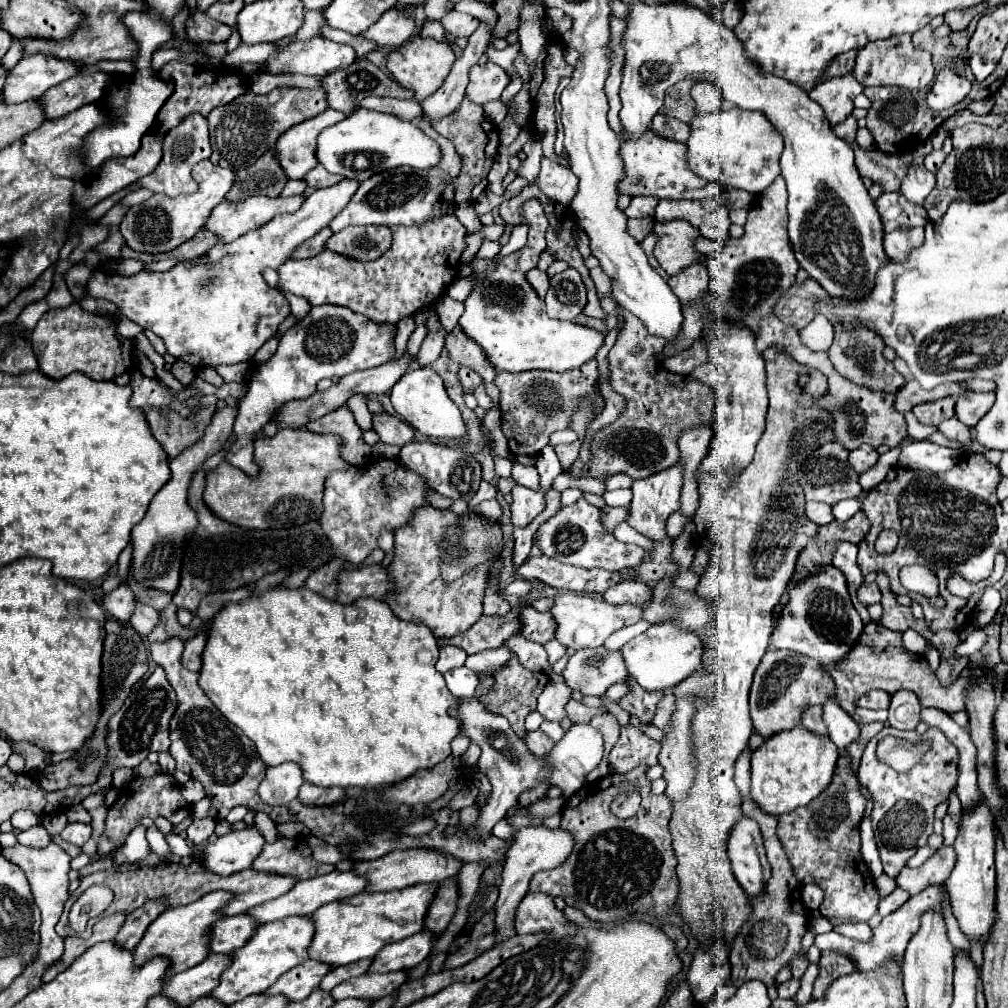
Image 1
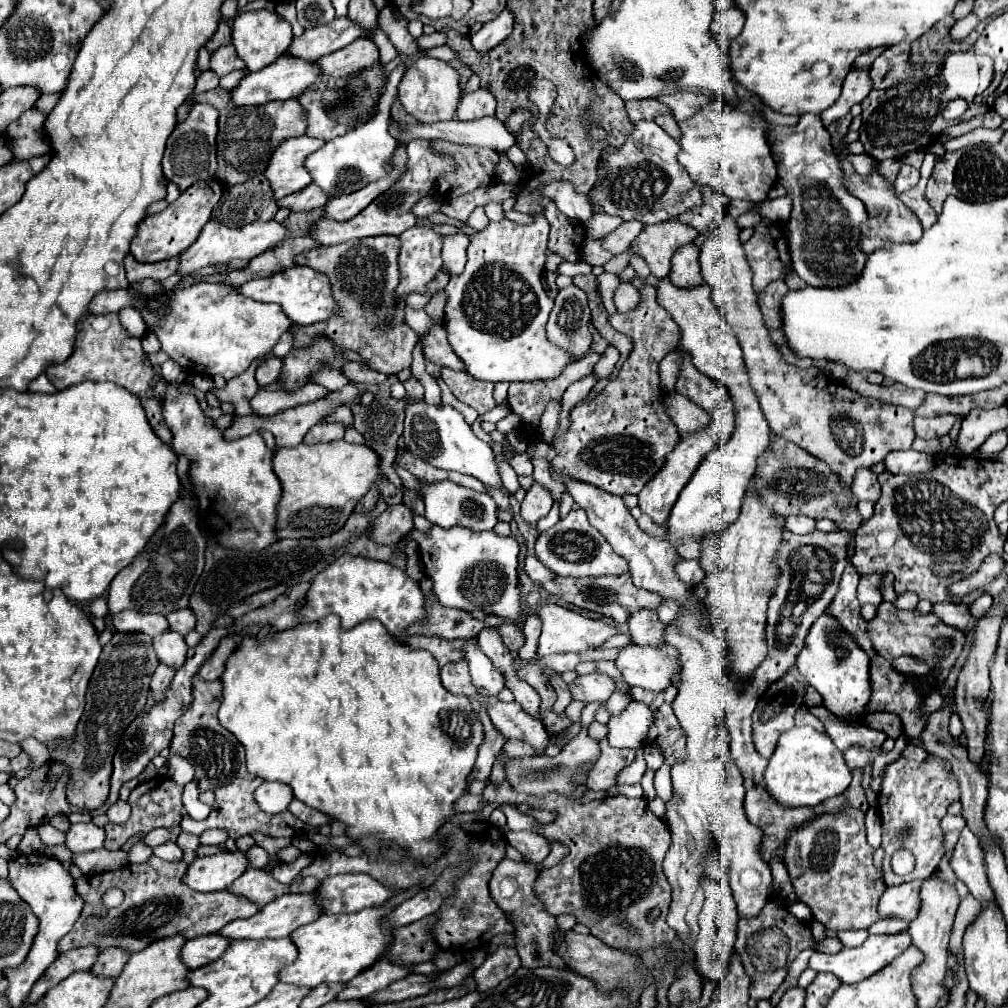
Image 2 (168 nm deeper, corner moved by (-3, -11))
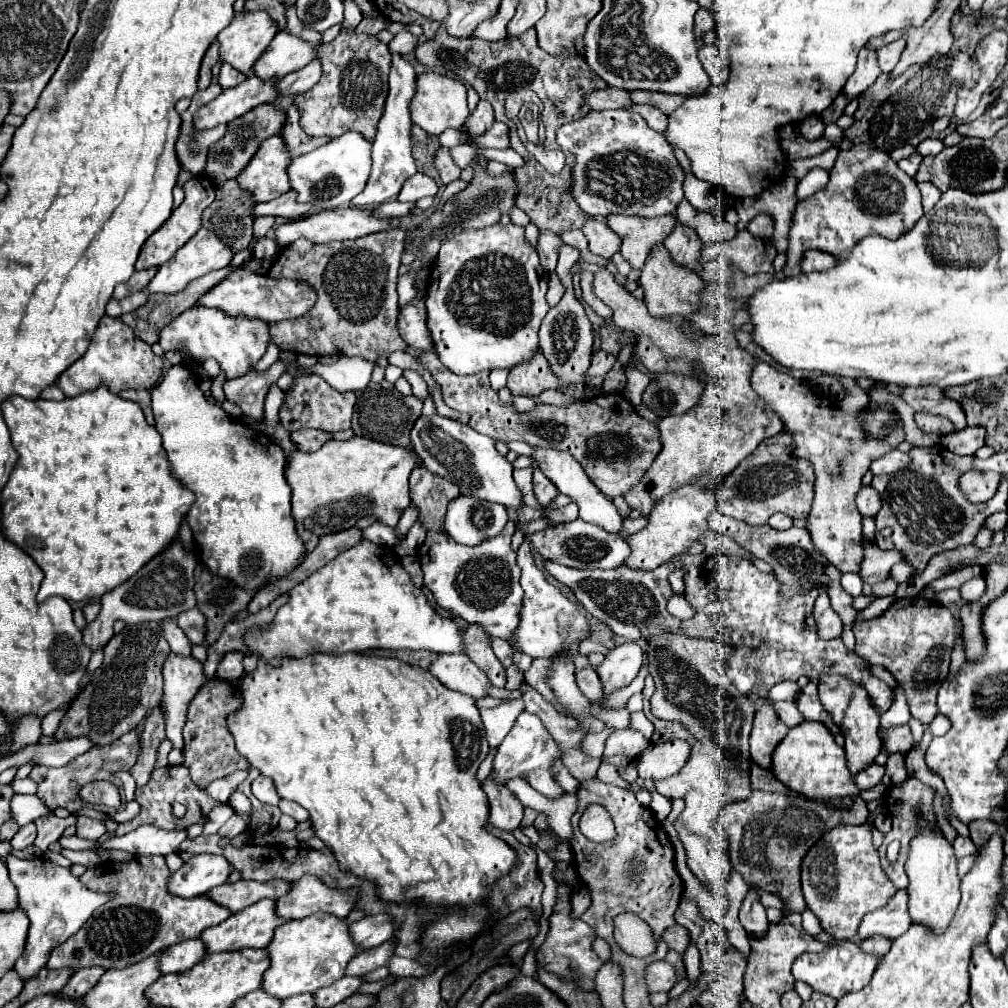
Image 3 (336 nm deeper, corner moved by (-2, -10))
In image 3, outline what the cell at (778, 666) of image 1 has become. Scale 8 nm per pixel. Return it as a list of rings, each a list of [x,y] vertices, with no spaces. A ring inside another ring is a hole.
[[[764,699],[754,715],[754,725],[750,733],[750,755],[752,761],[762,765],[764,769],[770,769],[772,765],[772,751],[782,741],[782,737],[788,733],[788,727],[780,721],[774,705],[770,705],[768,699]]]

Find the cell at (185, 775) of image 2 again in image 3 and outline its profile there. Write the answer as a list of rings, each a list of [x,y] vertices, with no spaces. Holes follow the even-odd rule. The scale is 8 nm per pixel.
[[[170,653],[166,657],[166,663],[162,667],[162,675],[164,675],[164,697],[162,697],[162,711],[166,715],[166,737],[170,739],[174,749],[182,749],[184,741],[182,741],[182,725],[186,721],[186,711],[190,701],[194,699],[194,695],[198,693],[198,689],[206,683],[206,677],[202,677],[202,663],[196,661],[192,655],[184,657],[184,655],[176,655]]]

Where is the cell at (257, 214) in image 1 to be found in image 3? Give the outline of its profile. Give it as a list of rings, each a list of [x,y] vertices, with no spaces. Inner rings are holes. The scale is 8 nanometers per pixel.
[[[200,229],[184,247],[180,247],[180,251],[170,259],[166,261],[156,277],[150,281],[148,285],[148,293],[178,293],[186,287],[186,283],[190,283],[192,279],[198,279],[210,271],[216,271],[216,269],[222,269],[226,265],[230,265],[234,253],[232,253],[232,247],[222,243],[212,231],[208,229]]]

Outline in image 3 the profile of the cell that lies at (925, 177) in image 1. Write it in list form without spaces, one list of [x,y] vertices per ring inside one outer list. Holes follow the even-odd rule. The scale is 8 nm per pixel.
[[[912,153],[908,159],[898,161],[898,167],[900,167],[900,169],[902,169],[902,171],[908,175],[908,177],[916,177],[920,163],[922,163],[922,157],[920,157],[918,153]]]

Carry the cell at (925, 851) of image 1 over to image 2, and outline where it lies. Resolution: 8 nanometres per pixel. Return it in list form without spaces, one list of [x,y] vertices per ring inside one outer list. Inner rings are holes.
[[[967,826],[961,830],[959,842],[951,858],[951,868],[955,870],[957,878],[965,882],[969,892],[983,904],[983,908],[995,902],[995,894],[987,880],[985,852],[979,844],[979,838]]]

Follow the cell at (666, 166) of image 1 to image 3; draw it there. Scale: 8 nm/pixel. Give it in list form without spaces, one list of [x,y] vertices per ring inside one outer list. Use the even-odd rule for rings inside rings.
[[[590,111],[578,121],[566,123],[556,133],[556,143],[576,153],[576,167],[574,167],[574,183],[572,183],[572,197],[580,205],[584,213],[592,217],[598,215],[626,215],[626,217],[660,217],[672,215],[680,201],[684,199],[682,183],[684,183],[684,169],[680,167],[678,159],[674,157],[674,149],[666,141],[662,133],[656,133],[642,121],[642,117],[634,111]]]

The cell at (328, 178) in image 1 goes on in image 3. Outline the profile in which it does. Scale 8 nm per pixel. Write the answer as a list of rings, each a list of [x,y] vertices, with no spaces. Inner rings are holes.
[[[288,191],[284,195],[280,195],[278,199],[272,199],[268,203],[258,203],[256,209],[254,209],[254,215],[260,217],[260,215],[274,215],[274,217],[286,217],[286,219],[300,219],[304,217],[312,205],[306,205],[306,203],[298,203],[296,201],[296,195],[294,191]]]

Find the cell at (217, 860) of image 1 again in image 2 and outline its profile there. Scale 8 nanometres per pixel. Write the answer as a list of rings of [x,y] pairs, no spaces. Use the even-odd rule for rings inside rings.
[[[221,852],[215,856],[195,858],[187,866],[183,880],[195,892],[225,890],[247,870],[247,856],[243,852]]]

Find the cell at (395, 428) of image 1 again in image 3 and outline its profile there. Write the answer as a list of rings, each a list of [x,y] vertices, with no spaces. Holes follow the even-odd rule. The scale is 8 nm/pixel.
[[[422,465],[410,473],[410,499],[420,509],[420,519],[424,519],[426,529],[442,531],[442,525],[438,525],[438,521],[442,521],[442,513],[446,513],[446,501],[458,495],[458,485],[430,473]]]

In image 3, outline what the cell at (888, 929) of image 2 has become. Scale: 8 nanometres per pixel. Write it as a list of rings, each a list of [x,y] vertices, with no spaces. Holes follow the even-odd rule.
[[[880,935],[860,941],[860,947],[862,947],[866,953],[876,953],[876,955],[880,955],[880,957],[884,957],[884,955],[890,951],[890,945],[892,945],[892,939],[886,939],[886,937],[880,937]]]

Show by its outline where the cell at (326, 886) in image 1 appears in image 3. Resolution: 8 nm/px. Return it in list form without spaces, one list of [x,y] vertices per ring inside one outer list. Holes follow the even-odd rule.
[[[262,899],[234,915],[230,915],[224,923],[216,925],[216,927],[208,927],[202,931],[200,939],[206,945],[208,953],[220,953],[220,951],[238,951],[244,947],[268,947],[272,941],[272,933],[276,927],[280,927],[282,923],[288,923],[292,919],[280,917],[276,913],[276,899]]]

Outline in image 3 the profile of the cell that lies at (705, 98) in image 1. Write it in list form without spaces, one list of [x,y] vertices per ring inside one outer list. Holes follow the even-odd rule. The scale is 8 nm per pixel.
[[[630,91],[634,103],[646,103],[658,107],[662,113],[672,115],[688,97],[686,95],[668,95],[668,93],[654,93],[654,91]]]

